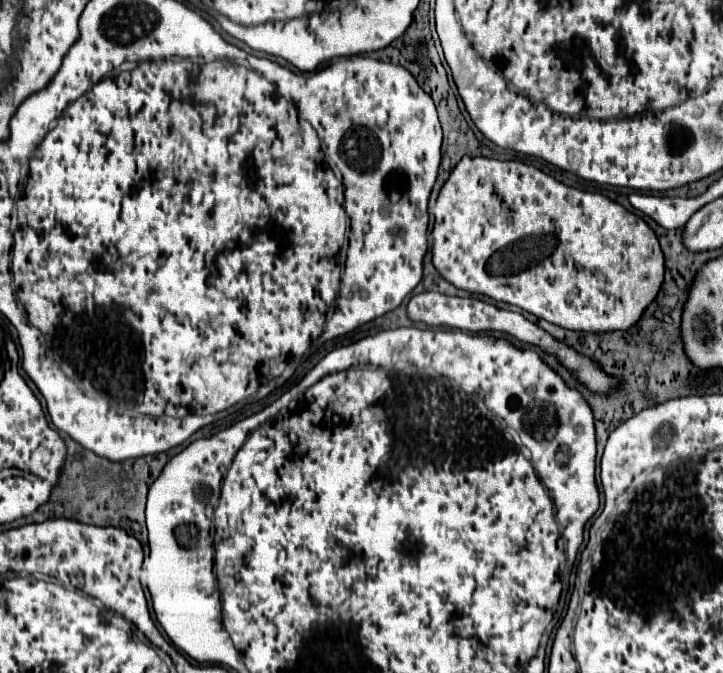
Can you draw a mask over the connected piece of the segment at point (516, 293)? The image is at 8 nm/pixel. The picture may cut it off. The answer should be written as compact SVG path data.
M463 157L457 167L451 171L451 177L443 185L437 203L435 203L435 225L433 225L433 265L435 269L457 289L465 289L471 293L483 293L495 301L503 301L509 305L515 305L535 317L543 317L559 327L575 329L575 331L627 331L637 319L641 317L643 309L657 297L659 287L663 283L663 253L659 247L659 241L655 233L649 229L649 225L637 217L635 213L627 211L619 203L613 203L611 199L579 191L575 187L567 187L553 177L545 175L541 169L533 165L525 165L519 161L497 161L497 159L485 159L485 157Z

